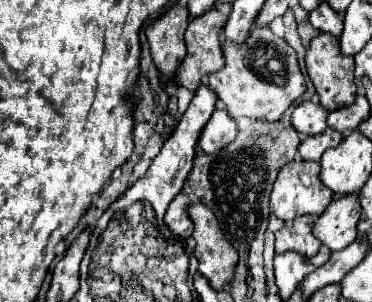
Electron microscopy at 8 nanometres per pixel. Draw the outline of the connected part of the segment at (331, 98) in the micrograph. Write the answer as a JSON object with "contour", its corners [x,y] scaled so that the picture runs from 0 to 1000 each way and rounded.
{"contour":[[[855,109],[828,169],[823,169],[823,235],[833,268],[849,288],[849,308],[860,321],[860,341],[892,368],[892,361],[914,361],[930,348],[946,348],[957,328],[957,255],[952,255],[952,195],[935,195],[925,182],[914,182],[914,142],[903,123],[882,116],[882,109]]]}

